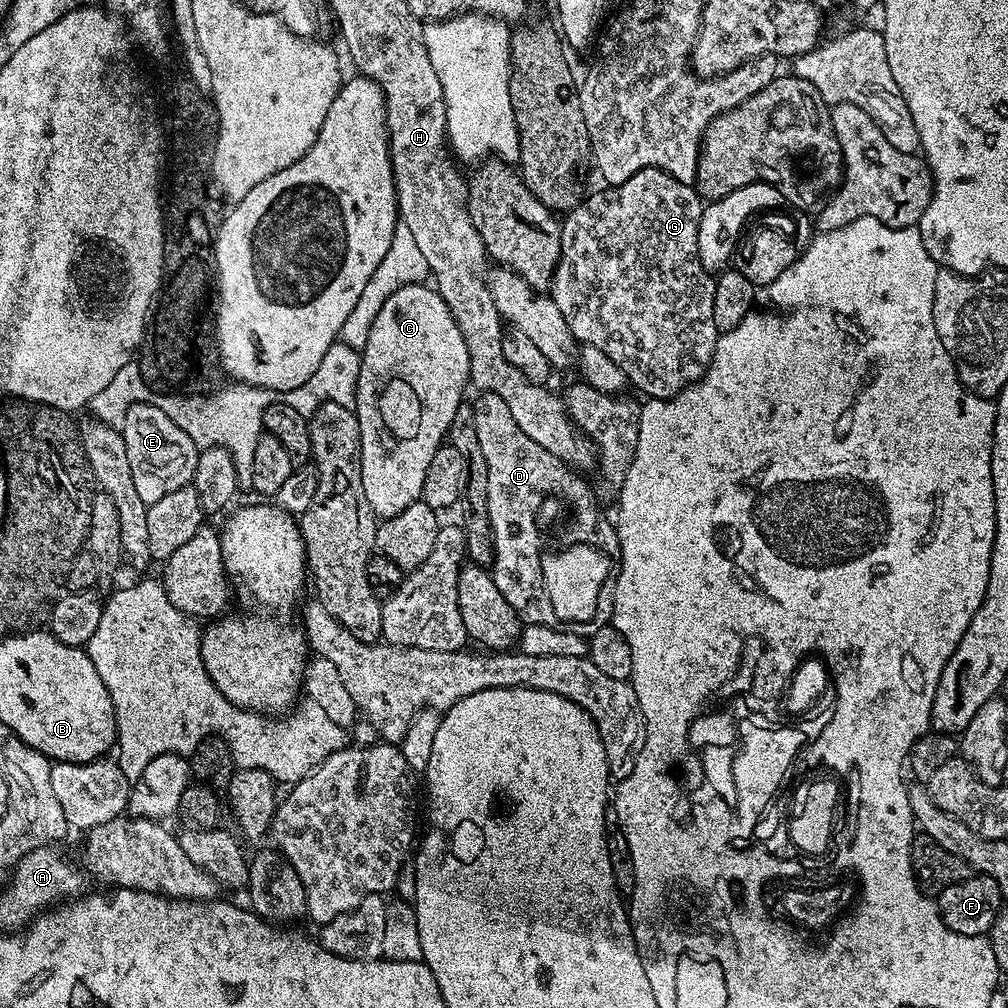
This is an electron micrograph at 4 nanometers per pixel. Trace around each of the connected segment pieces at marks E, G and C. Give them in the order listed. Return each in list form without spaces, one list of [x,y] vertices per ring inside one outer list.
[[[155,402],[130,406],[130,410],[126,410],[122,435],[126,442],[126,459],[130,461],[130,474],[138,489],[138,498],[142,498],[145,506],[191,485],[201,449],[196,447],[186,430],[174,426],[172,419]]]
[[[643,168],[638,174],[626,178],[626,182],[601,187],[601,192],[585,195],[580,204],[563,217],[560,225],[560,257],[558,266],[552,275],[550,295],[554,306],[562,310],[562,318],[566,318],[566,326],[570,326],[572,337],[580,344],[598,346],[614,366],[626,374],[629,385],[640,392],[645,392],[645,397],[653,400],[669,400],[677,396],[684,388],[689,388],[704,377],[708,364],[716,349],[718,333],[714,326],[714,286],[716,285],[713,273],[702,266],[698,258],[698,222],[702,218],[700,204],[702,197],[695,187],[690,184],[678,182],[670,173],[663,172],[661,168]]]
[[[423,283],[394,290],[378,310],[370,338],[360,352],[354,405],[360,431],[362,490],[366,490],[366,502],[376,517],[402,514],[406,506],[420,499],[434,450],[445,443],[450,422],[465,399],[469,374],[466,338],[435,287]]]

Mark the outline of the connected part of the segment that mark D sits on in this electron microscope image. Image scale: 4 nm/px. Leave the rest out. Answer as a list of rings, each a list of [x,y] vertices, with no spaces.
[[[480,392],[477,400],[471,401],[474,410],[474,430],[478,434],[478,446],[482,446],[482,458],[486,458],[488,481],[488,513],[492,527],[492,563],[490,575],[494,586],[510,602],[524,624],[541,624],[556,628],[552,606],[544,595],[544,574],[540,574],[542,554],[537,554],[535,545],[538,537],[532,530],[532,512],[540,504],[544,492],[562,494],[574,479],[569,465],[550,450],[542,450],[534,438],[530,438],[514,422],[506,402],[498,394]]]

